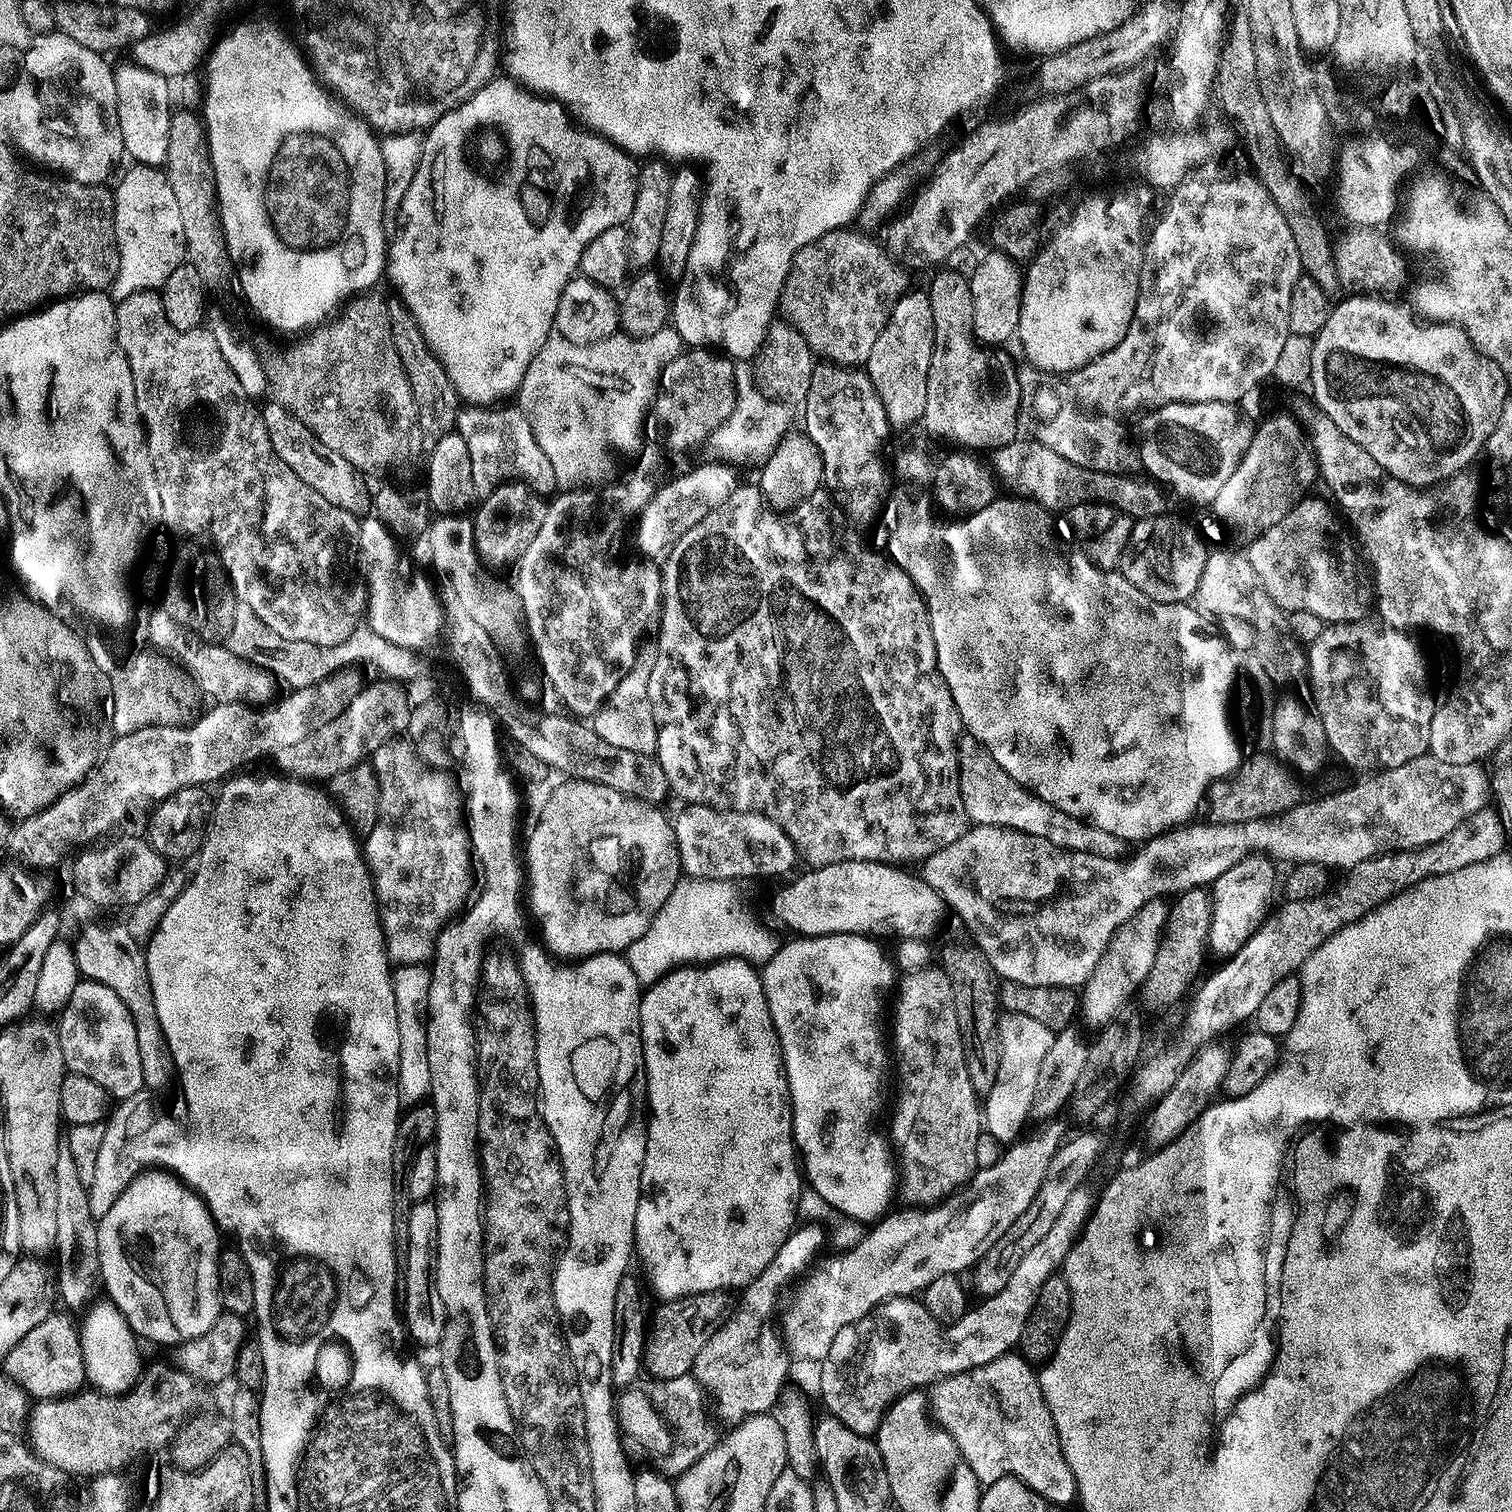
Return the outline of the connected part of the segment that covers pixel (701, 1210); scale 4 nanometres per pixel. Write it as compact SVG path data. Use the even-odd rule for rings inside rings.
M729 958L727 960L713 960L710 964L699 966L674 968L670 972L664 973L659 980L643 989L640 998L640 1045L644 1055L642 1084L643 1087L648 1087L648 1092L646 1091L646 1131L648 1137L646 1138L646 1148L640 1167L640 1197L638 1198L636 1213L633 1216L632 1244L634 1245L635 1259L637 1261L640 1259L640 1264L644 1267L644 1272L648 1275L653 1290L660 1295L659 1299L661 1301L676 1300L680 1296L689 1296L695 1292L717 1292L719 1290L729 1290L728 1288L743 1290L754 1278L758 1278L762 1274L762 1270L766 1270L766 1266L770 1266L770 1262L774 1262L774 1254L778 1254L782 1242L786 1242L786 1238L792 1233L798 1220L798 1201L802 1191L802 1172L798 1167L798 1153L792 1139L792 1106L788 1098L788 1079L784 1077L784 1059L780 1057L780 1043L770 1018L764 987L760 981L760 972L746 960Z

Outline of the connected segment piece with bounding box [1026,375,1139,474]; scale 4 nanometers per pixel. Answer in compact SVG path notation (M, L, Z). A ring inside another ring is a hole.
M1036 376L1026 380L1027 387L1028 384L1032 388L1037 387L1036 397L1032 400L1032 412L1036 415L1036 432L1032 436L1034 440L1086 469L1118 474L1130 474L1137 469L1137 449L1123 439L1124 428L1120 425L1123 423L1117 417L1089 414L1073 399L1067 387L1051 388L1048 384L1040 384L1041 377Z

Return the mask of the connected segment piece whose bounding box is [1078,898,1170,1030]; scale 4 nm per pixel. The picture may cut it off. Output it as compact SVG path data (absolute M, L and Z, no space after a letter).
M1157 898L1146 902L1142 906L1142 910L1138 910L1138 914L1134 914L1126 922L1122 922L1122 926L1118 926L1118 930L1110 938L1102 958L1098 958L1094 970L1088 980L1082 985L1082 991L1078 996L1079 1015L1082 1017L1082 1020L1084 1016L1085 1022L1092 1027L1092 1030L1099 1029L1106 1024L1111 1024L1116 1019L1116 1013L1125 1007L1126 1001L1124 999L1131 992L1139 993L1141 991L1144 980L1150 972L1150 966L1154 964L1154 954L1157 953L1160 935L1162 935L1166 926L1169 907L1169 901L1164 898Z

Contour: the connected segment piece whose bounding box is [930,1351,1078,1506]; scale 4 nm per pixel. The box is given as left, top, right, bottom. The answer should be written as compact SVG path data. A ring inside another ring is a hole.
M1015 1351L1005 1352L1003 1356L998 1356L977 1368L970 1368L965 1372L955 1372L952 1376L945 1376L937 1380L930 1388L930 1415L941 1428L946 1430L946 1434L950 1434L950 1438L954 1438L954 1446L958 1446L958 1450L962 1454L966 1466L970 1466L970 1470L974 1470L974 1474L981 1485L987 1486L998 1482L998 1478L1012 1476L1015 1480L1022 1481L1030 1490L1037 1492L1039 1496L1051 1501L1052 1504L1067 1506L1067 1504L1075 1505L1077 1503L1078 1497L1076 1494L1074 1476L1070 1470L1070 1466L1066 1462L1066 1458L1062 1454L1058 1430L1054 1426L1054 1418L1050 1418L1050 1410L1046 1406L1046 1398L1042 1398L1040 1378L1037 1369Z

